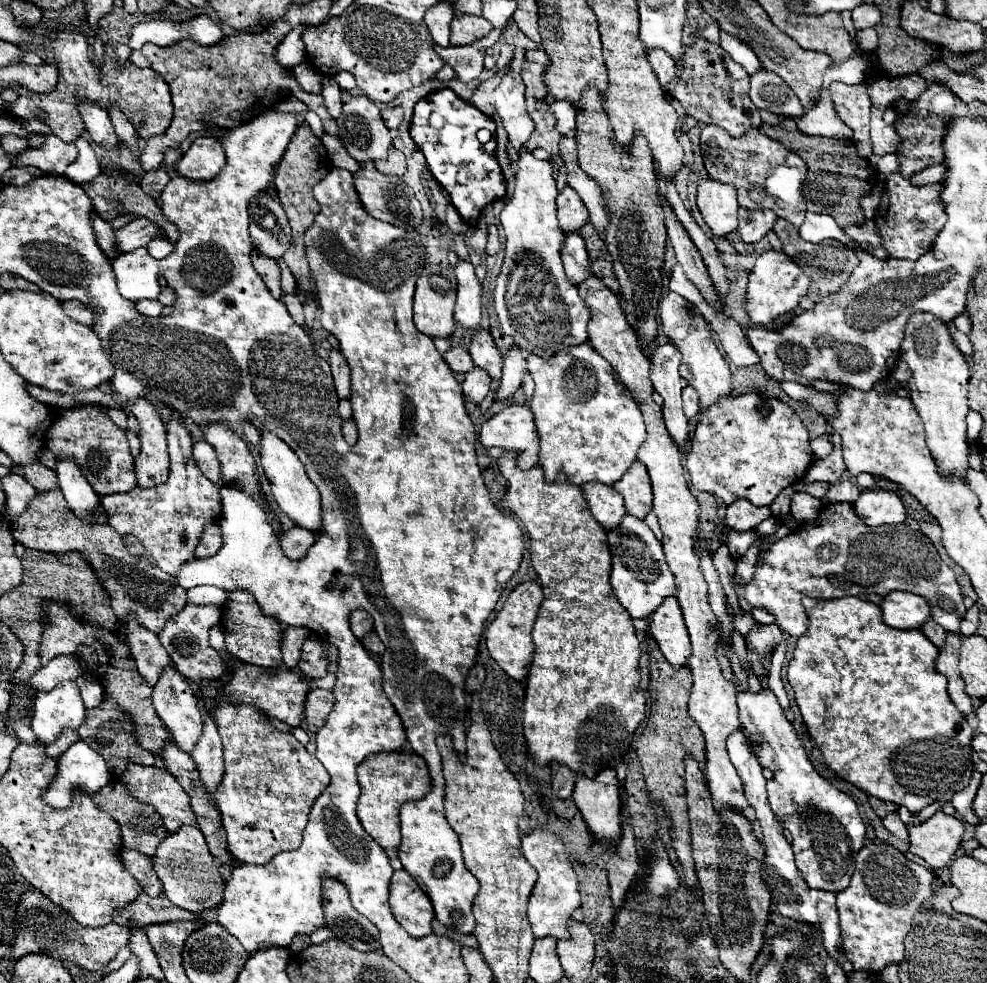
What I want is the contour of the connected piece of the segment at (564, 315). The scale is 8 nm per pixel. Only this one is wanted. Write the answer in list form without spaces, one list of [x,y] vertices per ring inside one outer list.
[[[521,150],[517,168],[515,192],[499,214],[507,248],[501,272],[495,280],[493,306],[501,330],[517,342],[525,356],[537,354],[541,358],[551,358],[567,346],[589,342],[589,310],[563,270],[563,230],[555,216],[557,186],[551,164]]]

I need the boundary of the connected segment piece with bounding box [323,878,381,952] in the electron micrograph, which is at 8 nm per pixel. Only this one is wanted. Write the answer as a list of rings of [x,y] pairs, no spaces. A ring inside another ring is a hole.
[[[323,878],[323,910],[325,926],[333,932],[335,938],[361,952],[381,948],[375,924],[371,924],[353,908],[349,890],[339,880]]]

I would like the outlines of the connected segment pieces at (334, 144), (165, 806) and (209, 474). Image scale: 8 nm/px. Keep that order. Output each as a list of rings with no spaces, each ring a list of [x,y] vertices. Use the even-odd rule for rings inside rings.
[[[323,134],[323,136],[321,136],[321,144],[325,146],[325,150],[327,150],[329,160],[333,162],[333,166],[345,168],[345,170],[349,170],[349,172],[359,170],[359,162],[355,162],[355,160],[345,152],[345,146],[339,142],[337,136]]]
[[[135,764],[135,766],[129,766],[129,770],[121,776],[121,780],[123,780],[123,784],[127,784],[127,790],[131,792],[133,798],[157,808],[157,812],[163,816],[169,832],[179,830],[179,826],[185,826],[185,824],[197,824],[187,792],[181,788],[181,784],[165,768],[137,766]]]
[[[205,440],[195,442],[193,444],[193,458],[195,458],[195,462],[197,462],[197,466],[199,466],[199,470],[203,472],[205,478],[209,478],[217,486],[223,486],[221,466],[219,466],[217,454],[215,454],[215,450],[213,450],[211,444],[207,444]]]

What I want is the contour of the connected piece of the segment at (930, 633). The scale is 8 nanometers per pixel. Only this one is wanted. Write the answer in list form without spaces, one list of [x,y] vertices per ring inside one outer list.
[[[927,620],[919,630],[921,630],[921,632],[923,632],[923,634],[925,634],[937,648],[941,648],[941,646],[945,644],[945,634],[947,634],[947,632],[945,632],[937,622]]]

